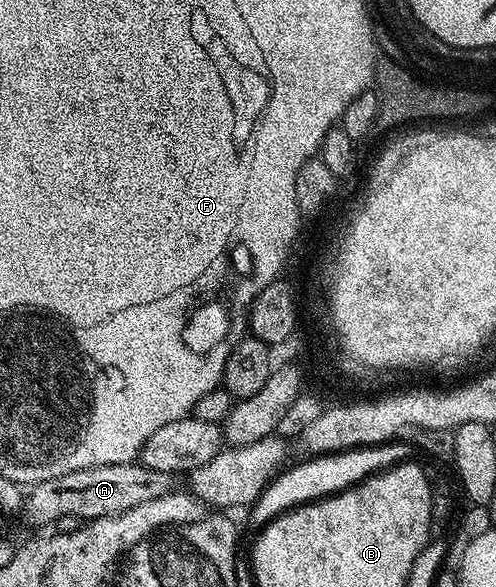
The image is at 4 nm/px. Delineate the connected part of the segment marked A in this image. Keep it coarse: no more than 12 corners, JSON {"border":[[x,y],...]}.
{"border":[[130,461],[31,486],[40,525],[118,517],[171,493],[173,474]]}

